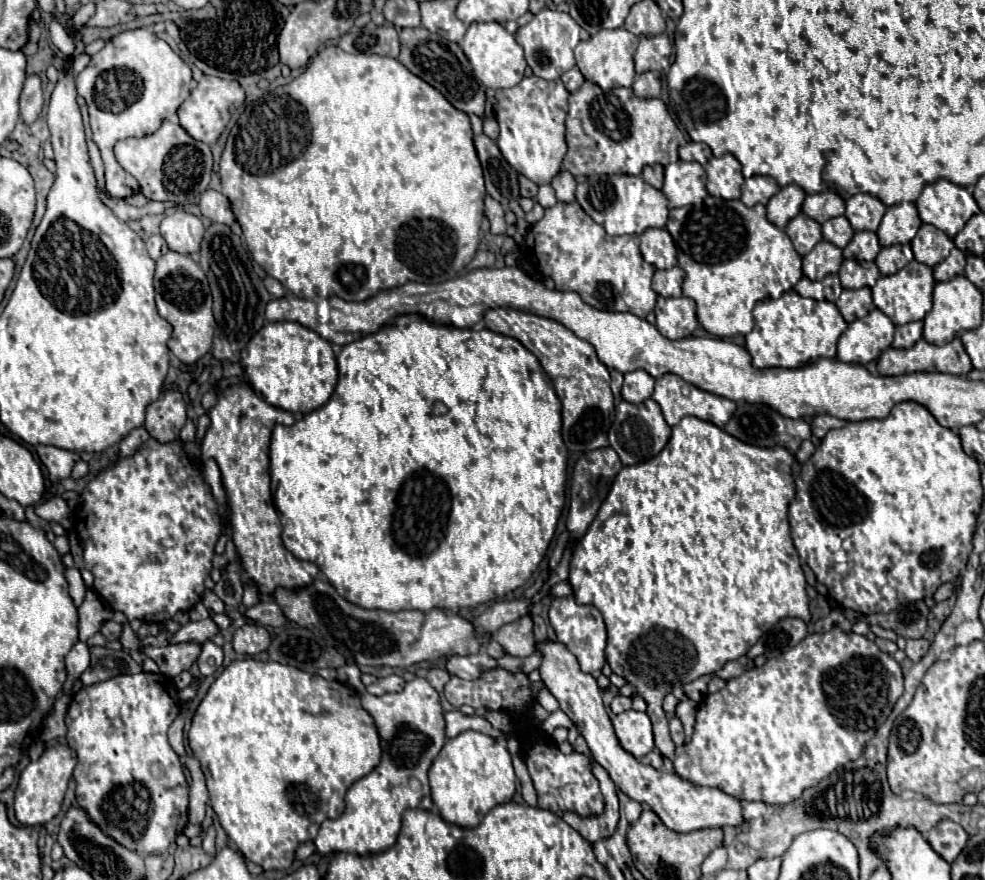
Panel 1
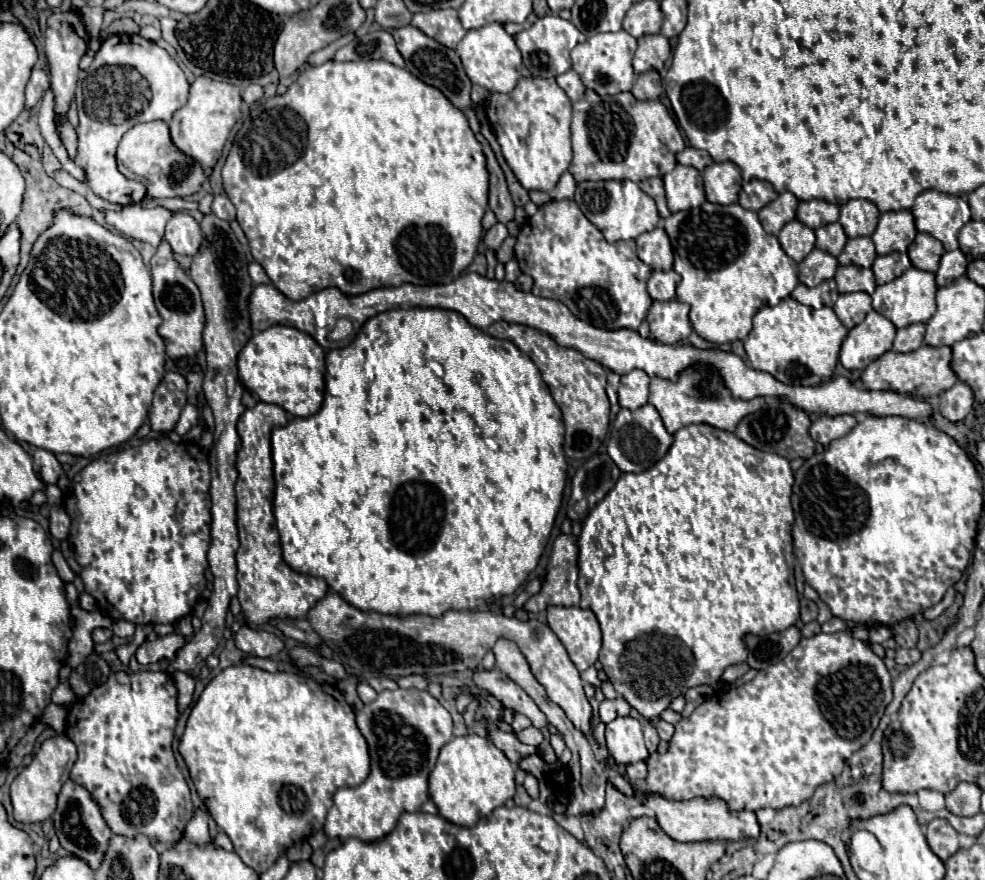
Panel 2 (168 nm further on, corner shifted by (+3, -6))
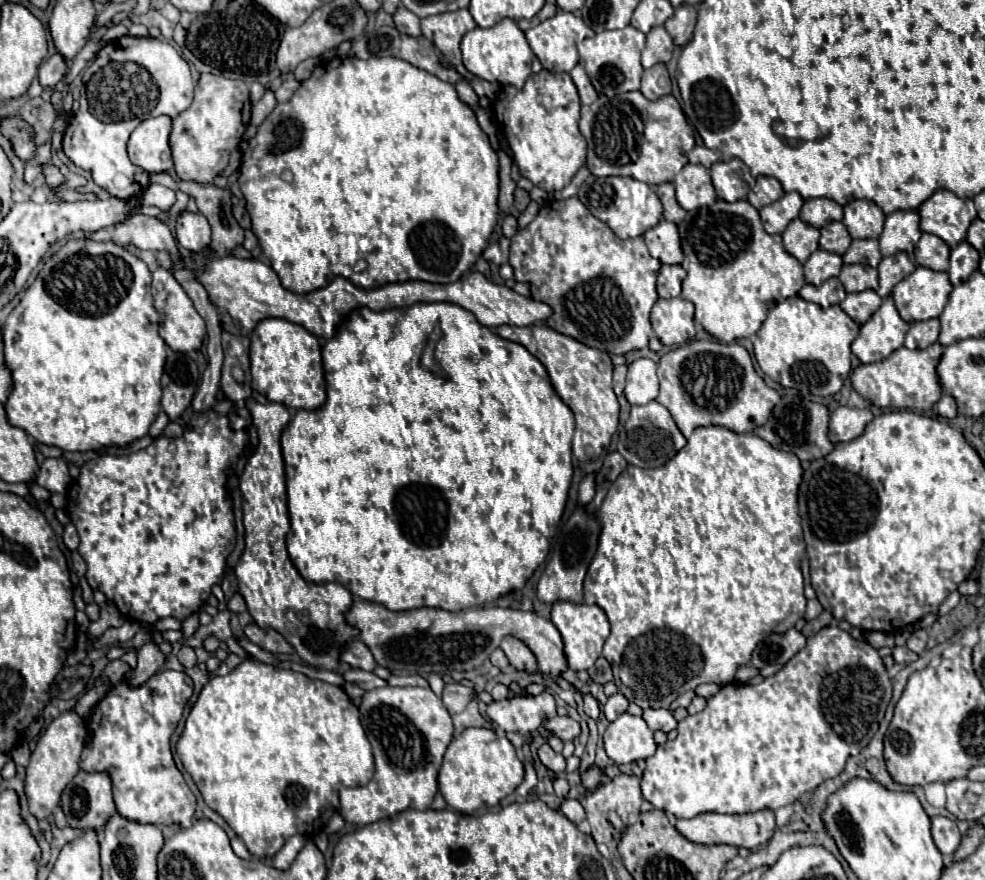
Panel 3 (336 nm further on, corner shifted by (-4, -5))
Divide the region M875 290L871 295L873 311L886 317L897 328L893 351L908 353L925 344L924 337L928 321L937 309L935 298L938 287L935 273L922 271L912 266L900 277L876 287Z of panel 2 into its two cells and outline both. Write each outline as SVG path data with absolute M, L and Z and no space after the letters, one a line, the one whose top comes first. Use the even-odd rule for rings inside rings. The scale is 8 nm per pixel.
M913 266L904 271L900 277L876 287L875 290L871 295L873 311L886 317L897 329L908 327L914 323L928 324L937 309L935 298L938 287L935 273L922 271Z
M914 323L901 329L897 329L893 342L893 351L898 353L908 353L915 351L925 344L924 337L926 334L927 324Z

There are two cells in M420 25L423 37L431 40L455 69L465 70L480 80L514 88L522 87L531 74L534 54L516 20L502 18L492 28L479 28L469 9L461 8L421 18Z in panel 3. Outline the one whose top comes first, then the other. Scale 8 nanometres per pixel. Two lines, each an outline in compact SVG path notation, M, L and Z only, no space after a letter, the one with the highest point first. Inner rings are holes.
M461 8L442 12L420 19L423 37L433 42L439 54L446 58L455 69L464 70L460 44L463 36L478 28L469 9Z
M502 18L492 28L478 27L467 32L462 38L460 50L465 72L475 75L480 80L519 88L531 74L534 54L527 43L524 31L517 27L516 20L511 18Z

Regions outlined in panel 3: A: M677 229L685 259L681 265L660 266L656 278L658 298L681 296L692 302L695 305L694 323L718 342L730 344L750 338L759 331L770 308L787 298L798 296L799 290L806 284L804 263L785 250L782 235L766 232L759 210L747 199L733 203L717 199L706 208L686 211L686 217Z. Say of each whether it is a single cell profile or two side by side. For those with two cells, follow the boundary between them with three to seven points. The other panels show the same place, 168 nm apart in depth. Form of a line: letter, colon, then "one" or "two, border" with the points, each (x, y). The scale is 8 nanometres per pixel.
A: two, border (679, 265), (686, 272), (681, 283), (681, 295)

